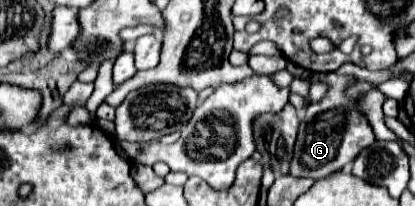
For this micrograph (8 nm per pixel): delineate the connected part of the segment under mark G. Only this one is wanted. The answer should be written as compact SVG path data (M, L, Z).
M337 73L323 75L323 81L329 85L325 97L321 101L309 103L307 115L301 121L301 129L297 133L297 141L293 147L293 161L289 163L289 175L293 177L313 177L315 181L343 169L349 161L353 161L365 147L369 147L375 137L373 129L369 129L369 121L357 113L357 97L347 97L347 89L355 83L353 77L341 77Z

